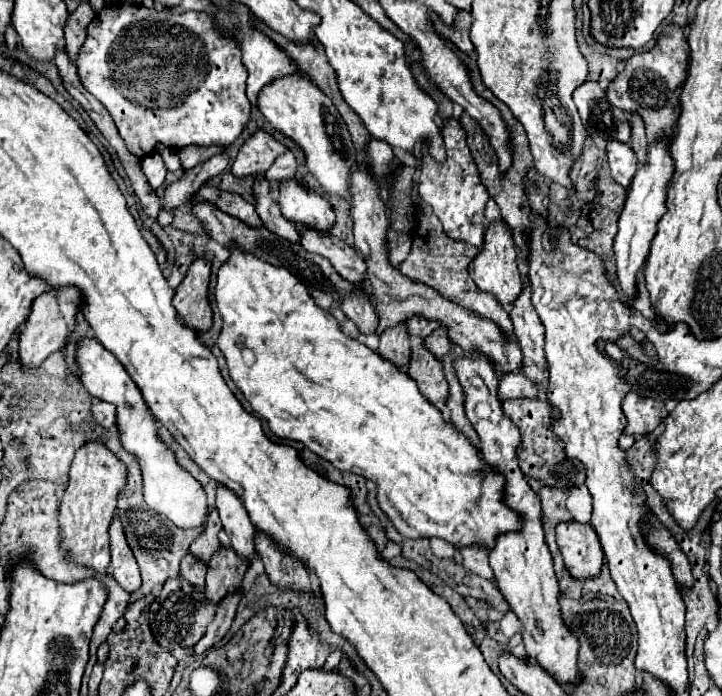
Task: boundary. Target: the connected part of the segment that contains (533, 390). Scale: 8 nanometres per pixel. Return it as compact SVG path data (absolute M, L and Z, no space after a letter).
M508 373L500 377L500 399L520 399L520 397L540 397L542 387L534 385L528 377L522 373Z

